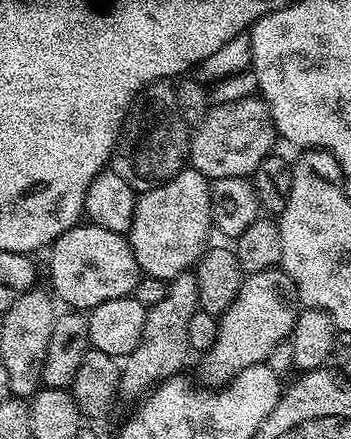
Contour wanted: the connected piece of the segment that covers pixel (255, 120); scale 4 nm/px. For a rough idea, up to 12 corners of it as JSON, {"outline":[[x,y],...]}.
{"outline":[[256,95],[215,103],[189,137],[208,179],[250,178],[277,142]]}

